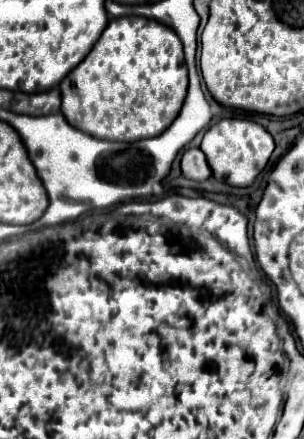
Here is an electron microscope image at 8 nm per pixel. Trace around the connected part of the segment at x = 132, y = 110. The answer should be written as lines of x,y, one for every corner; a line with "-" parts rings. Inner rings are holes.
112,18
90,54
60,82
62,114
78,130
118,142
162,134
178,116
188,88
182,42
168,26
142,18

